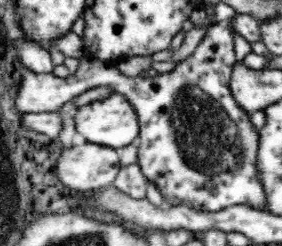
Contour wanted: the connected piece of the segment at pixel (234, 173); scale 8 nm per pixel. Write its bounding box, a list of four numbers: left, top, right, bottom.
[16,22,265,212]

